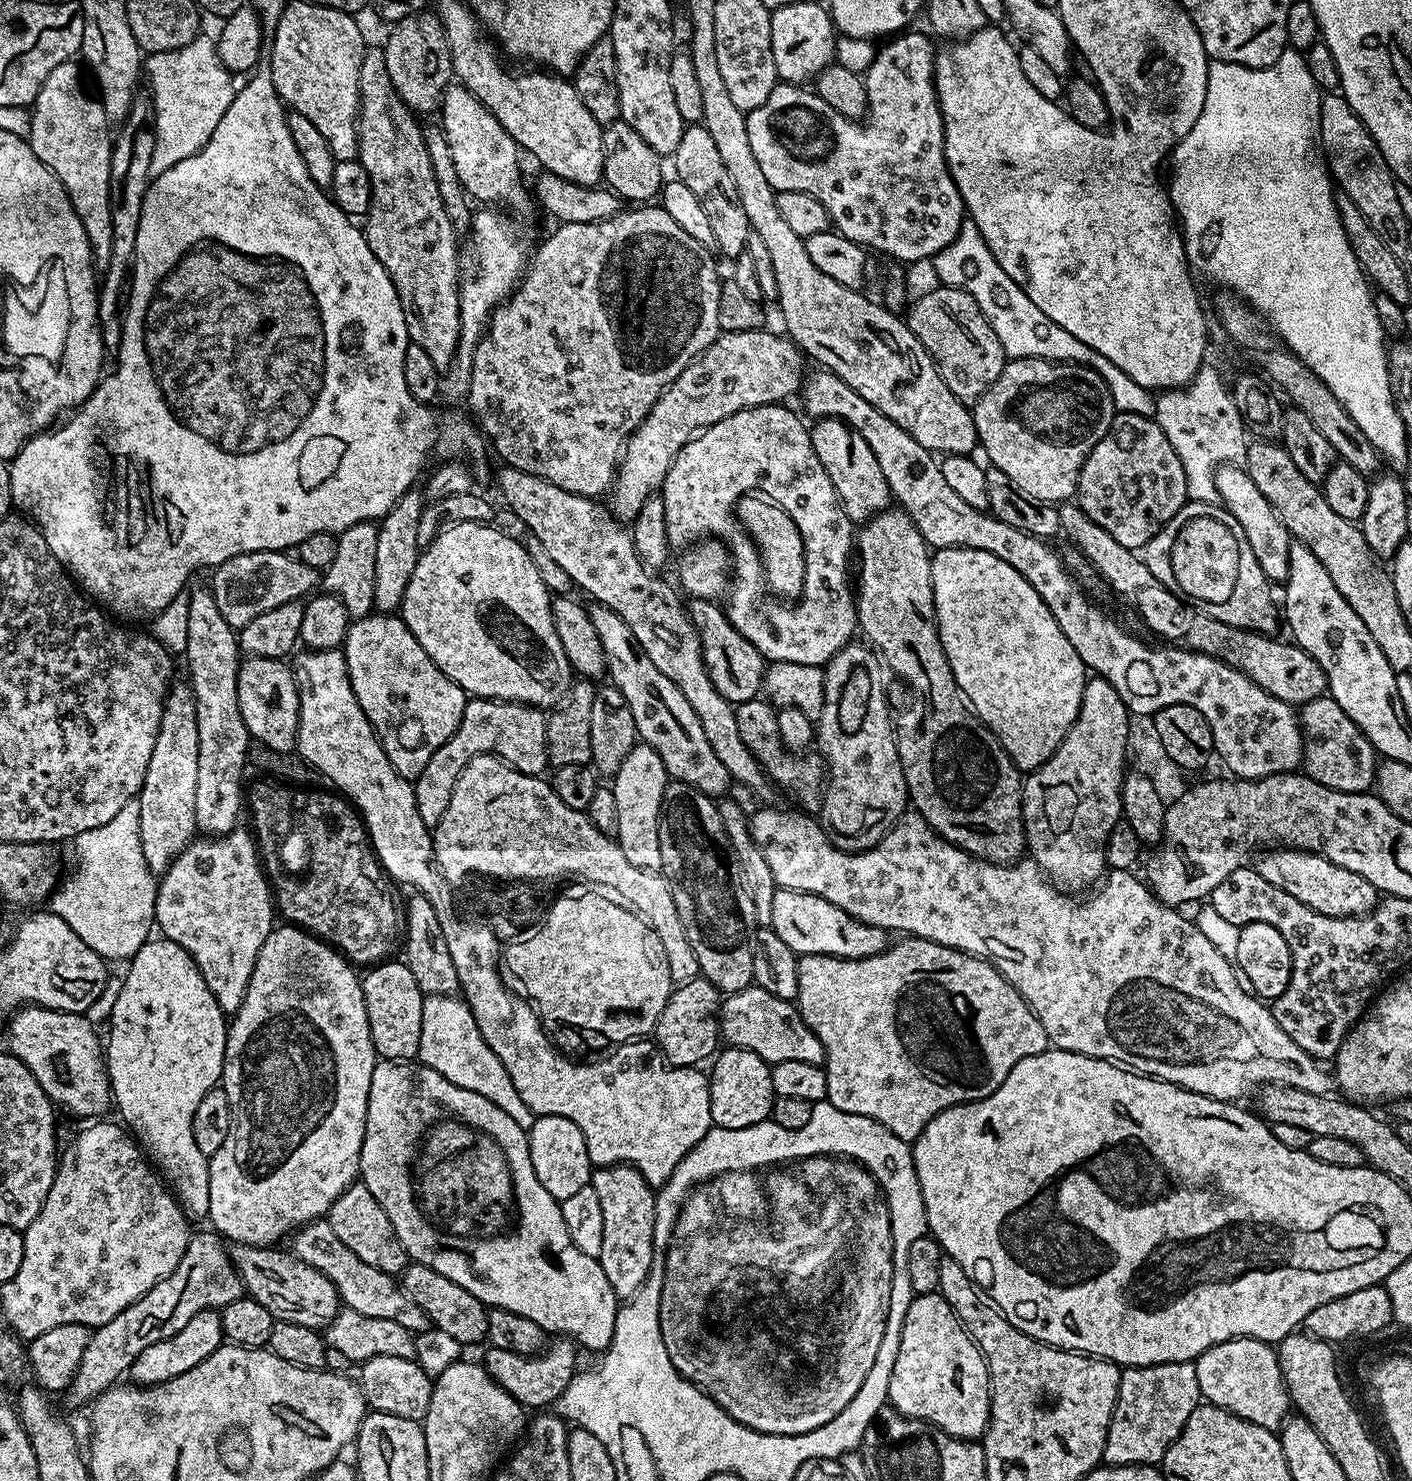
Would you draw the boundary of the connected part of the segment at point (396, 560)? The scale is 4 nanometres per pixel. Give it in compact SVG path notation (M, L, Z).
M413 490L405 494L395 506L384 515L378 524L378 551L374 565L374 602L373 609L380 614L392 614L397 611L406 594L406 586L410 586L410 574L414 574L414 566L418 562L421 549L418 546L418 524L424 513L426 501L423 491Z

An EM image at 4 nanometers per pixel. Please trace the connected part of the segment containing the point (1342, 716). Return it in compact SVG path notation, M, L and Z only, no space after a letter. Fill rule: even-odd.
M1325 694L1318 697L1317 700L1306 702L1299 709L1298 719L1300 730L1304 734L1303 775L1310 777L1322 786L1333 788L1339 792L1366 792L1373 787L1378 753L1372 747L1372 743L1362 734L1359 726L1350 718L1350 714L1346 714L1346 710L1342 710L1342 706L1338 706L1338 702L1334 702L1331 695Z

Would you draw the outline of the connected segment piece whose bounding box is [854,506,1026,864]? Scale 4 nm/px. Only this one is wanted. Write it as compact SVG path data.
M889 506L884 511L873 516L859 529L854 540L858 549L858 560L860 556L860 588L855 589L856 598L856 618L859 631L864 632L863 639L878 653L879 659L883 661L896 676L901 676L908 683L908 688L912 691L912 701L908 704L908 709L901 716L897 715L894 720L896 729L896 745L898 746L898 758L902 762L902 774L906 778L908 787L908 798L911 807L920 813L920 817L928 823L942 838L946 838L954 846L966 850L970 855L977 856L979 860L989 860L995 864L1010 864L1025 855L1026 845L1024 842L1024 815L1022 814L1022 773L1016 764L1006 754L1006 750L1000 745L1000 739L990 731L972 711L964 694L961 692L954 674L950 670L950 662L946 658L946 650L942 650L940 635L936 629L936 607L934 606L934 590L932 589L932 558L928 543L918 534L914 522L905 514L903 508L899 506Z

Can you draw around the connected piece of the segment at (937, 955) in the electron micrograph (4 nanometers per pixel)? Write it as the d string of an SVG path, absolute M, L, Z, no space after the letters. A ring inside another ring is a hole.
M905 935L903 938L897 940L900 940L897 944L896 941L889 943L886 951L879 952L873 956L867 956L866 958L858 958L857 960L847 960L846 958L838 958L837 956L800 956L796 961L798 968L798 994L794 1003L799 1008L800 1016L806 1022L806 1026L810 1026L810 1030L814 1030L814 1034L818 1034L818 1042L822 1042L822 1046L824 1047L824 1062L822 1067L826 1074L827 1100L834 1106L838 1106L838 1110L846 1110L846 1114L862 1114L866 1118L874 1118L874 1122L882 1122L882 1126L886 1126L886 1130L890 1130L890 1134L898 1134L898 1138L915 1142L922 1134L922 1130L926 1130L926 1126L939 1112L952 1108L956 1104L969 1104L975 1100L985 1100L987 1096L994 1094L994 1090L998 1090L998 1086L1002 1086L1002 1082L1006 1082L1006 1074L1010 1074L1010 1070L1014 1070L1014 1066L1018 1066L1018 1062L1022 1062L1022 1058L1034 1058L1034 1054L1042 1054L1049 1051L1050 1045L1046 1030L1042 1030L1042 1022L1038 1022L1038 1018L1030 1010L1030 1006L1024 1001L1022 994L1018 994L1018 990L1014 990L1012 983L989 960L985 960L983 956L971 956L969 952L959 952L956 948L942 946L938 942L923 940L921 936Z

